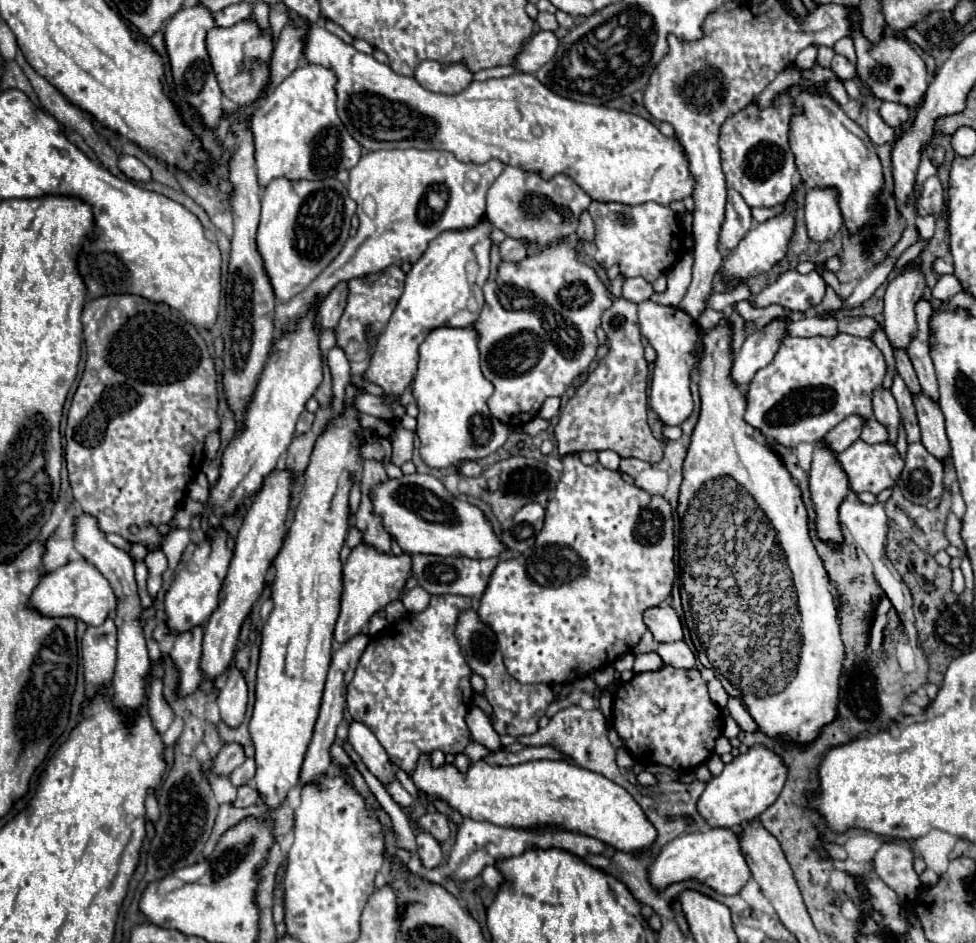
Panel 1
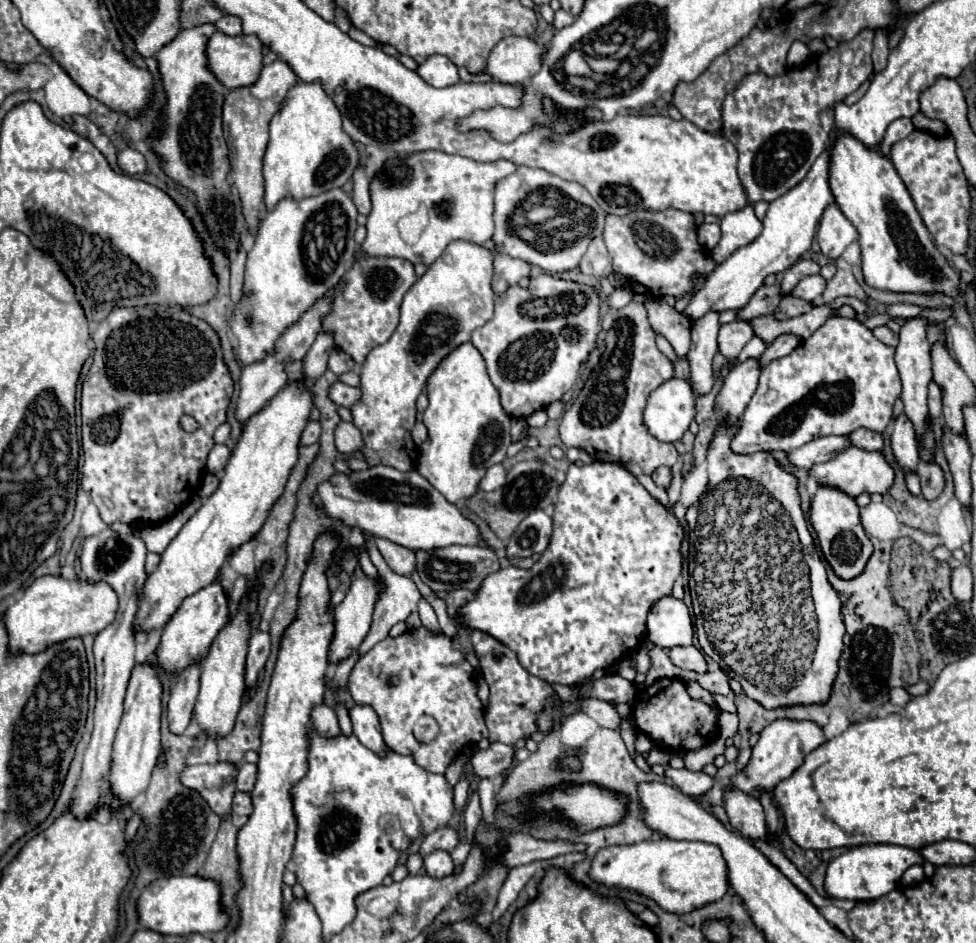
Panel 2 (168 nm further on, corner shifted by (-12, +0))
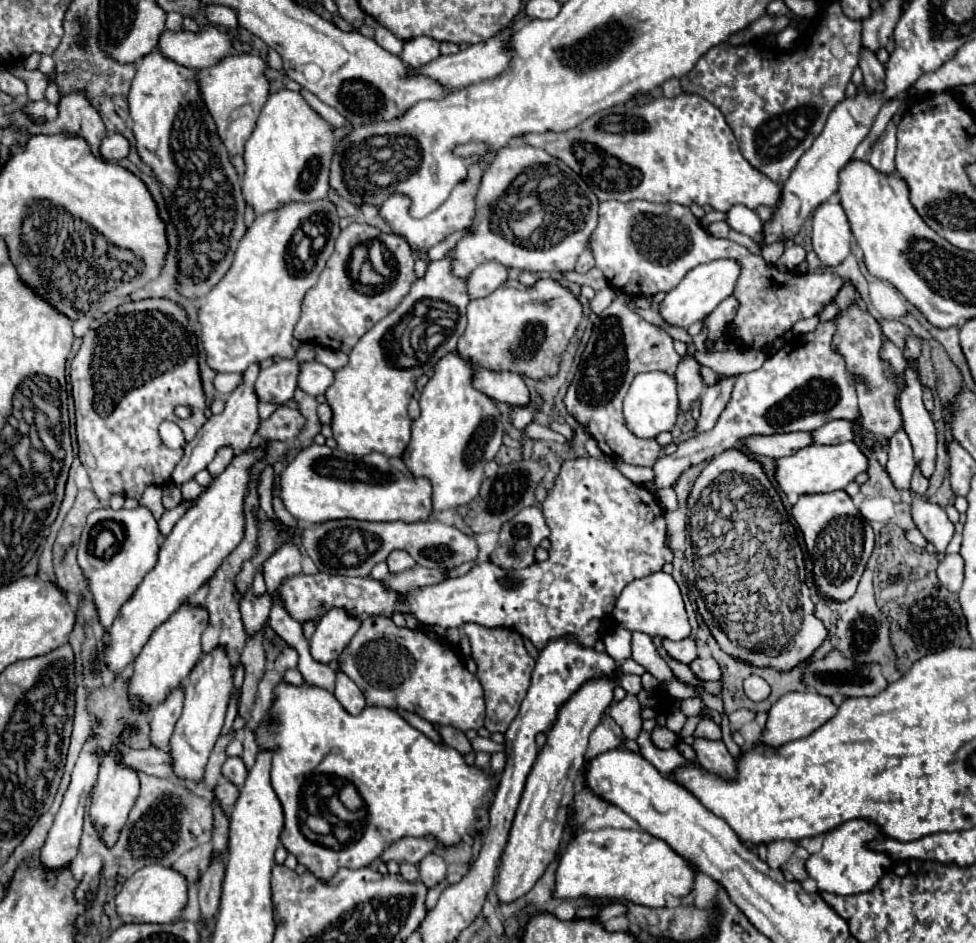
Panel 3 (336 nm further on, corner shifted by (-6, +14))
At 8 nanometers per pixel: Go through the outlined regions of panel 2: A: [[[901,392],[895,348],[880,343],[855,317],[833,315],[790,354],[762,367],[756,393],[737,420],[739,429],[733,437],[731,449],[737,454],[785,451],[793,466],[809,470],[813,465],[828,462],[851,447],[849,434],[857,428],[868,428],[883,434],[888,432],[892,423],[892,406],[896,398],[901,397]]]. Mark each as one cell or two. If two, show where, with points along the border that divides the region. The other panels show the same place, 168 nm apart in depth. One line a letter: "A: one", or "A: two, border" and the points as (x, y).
A: two, border (848, 435), (831, 434), (816, 437), (800, 447), (795, 447), (787, 452)

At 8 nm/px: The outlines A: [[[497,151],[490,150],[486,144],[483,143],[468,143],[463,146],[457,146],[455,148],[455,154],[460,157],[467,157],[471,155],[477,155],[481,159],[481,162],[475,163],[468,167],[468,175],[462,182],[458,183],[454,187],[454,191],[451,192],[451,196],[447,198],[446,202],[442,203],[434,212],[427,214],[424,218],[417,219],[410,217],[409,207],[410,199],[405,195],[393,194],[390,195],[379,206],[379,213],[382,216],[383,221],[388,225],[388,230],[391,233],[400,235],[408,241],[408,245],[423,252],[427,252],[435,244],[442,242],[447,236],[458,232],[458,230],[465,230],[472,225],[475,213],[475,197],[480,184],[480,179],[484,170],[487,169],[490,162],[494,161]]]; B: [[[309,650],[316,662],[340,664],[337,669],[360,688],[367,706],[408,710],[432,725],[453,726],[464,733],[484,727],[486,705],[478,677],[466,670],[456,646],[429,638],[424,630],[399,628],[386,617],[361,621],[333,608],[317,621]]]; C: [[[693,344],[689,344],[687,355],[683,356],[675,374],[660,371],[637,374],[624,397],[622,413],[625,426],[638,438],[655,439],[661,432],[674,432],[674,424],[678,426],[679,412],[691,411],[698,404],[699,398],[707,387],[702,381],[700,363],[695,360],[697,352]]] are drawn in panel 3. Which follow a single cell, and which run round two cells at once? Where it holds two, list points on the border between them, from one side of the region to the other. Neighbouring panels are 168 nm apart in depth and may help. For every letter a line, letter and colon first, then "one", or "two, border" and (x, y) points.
A: one
B: two, border (361, 621), (358, 629), (337, 657), (336, 662)
C: two, border (673, 374), (676, 393), (679, 411)

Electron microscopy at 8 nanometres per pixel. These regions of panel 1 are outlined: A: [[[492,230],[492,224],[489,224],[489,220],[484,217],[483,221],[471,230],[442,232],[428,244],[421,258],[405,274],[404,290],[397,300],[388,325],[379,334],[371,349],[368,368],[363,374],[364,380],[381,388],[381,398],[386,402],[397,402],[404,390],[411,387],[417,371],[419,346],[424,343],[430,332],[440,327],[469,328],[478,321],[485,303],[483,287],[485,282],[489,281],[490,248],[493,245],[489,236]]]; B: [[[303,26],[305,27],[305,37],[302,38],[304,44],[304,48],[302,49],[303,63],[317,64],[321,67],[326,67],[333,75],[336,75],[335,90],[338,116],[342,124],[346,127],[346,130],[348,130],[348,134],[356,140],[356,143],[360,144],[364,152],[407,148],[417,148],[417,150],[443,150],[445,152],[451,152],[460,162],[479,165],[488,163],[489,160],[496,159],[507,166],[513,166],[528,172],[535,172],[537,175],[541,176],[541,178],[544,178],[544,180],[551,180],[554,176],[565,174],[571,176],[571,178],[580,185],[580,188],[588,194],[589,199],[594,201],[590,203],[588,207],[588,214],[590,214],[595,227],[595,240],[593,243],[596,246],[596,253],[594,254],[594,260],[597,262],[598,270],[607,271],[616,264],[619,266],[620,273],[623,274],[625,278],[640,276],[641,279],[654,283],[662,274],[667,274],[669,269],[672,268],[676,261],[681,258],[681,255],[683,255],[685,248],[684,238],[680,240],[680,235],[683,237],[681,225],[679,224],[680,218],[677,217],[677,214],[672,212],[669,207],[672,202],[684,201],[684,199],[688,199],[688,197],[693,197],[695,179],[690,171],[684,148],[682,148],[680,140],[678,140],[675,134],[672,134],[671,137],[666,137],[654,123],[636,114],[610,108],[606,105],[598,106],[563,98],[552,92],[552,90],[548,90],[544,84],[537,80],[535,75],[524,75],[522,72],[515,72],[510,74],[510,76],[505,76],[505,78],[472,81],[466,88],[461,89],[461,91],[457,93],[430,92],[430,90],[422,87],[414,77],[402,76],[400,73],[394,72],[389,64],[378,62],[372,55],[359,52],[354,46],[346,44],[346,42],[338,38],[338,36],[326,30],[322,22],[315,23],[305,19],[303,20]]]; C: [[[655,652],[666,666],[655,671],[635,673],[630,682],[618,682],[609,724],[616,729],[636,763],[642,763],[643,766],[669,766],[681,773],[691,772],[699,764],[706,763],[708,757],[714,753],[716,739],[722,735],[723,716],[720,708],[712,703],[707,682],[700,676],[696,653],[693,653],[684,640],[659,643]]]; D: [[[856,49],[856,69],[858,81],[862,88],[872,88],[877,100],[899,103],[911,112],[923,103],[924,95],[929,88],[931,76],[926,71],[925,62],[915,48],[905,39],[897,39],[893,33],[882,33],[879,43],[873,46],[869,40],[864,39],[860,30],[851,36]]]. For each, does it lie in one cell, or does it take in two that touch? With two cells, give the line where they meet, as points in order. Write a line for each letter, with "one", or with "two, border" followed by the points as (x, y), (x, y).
A: one
B: two, border (594, 202), (618, 202), (636, 205), (651, 200), (668, 207)
C: two, border (666, 665), (669, 664), (683, 669), (697, 667)
D: one

